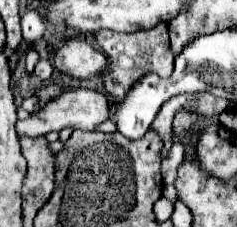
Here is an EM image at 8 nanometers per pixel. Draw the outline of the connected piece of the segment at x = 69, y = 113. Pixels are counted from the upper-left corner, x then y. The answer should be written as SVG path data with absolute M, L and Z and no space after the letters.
M71 89L59 95L57 99L49 101L43 111L31 115L25 121L17 121L17 135L27 137L41 137L49 131L61 131L61 129L81 129L81 131L95 131L103 121L107 121L111 115L111 105L105 93L93 91L93 89Z

